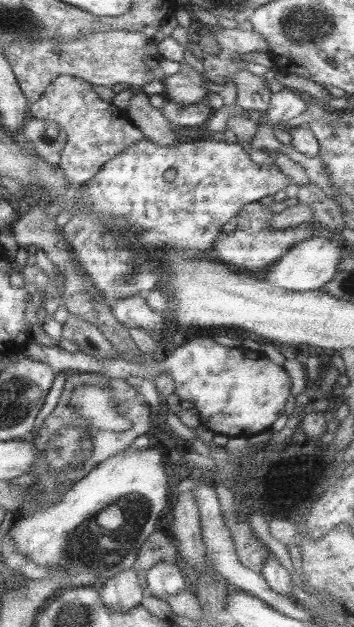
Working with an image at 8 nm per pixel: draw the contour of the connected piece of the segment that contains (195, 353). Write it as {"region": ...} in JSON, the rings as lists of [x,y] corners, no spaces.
{"region":[[[200,335],[199,337],[186,336],[184,342],[178,347],[172,347],[166,352],[165,359],[154,361],[150,356],[144,358],[141,363],[128,362],[121,357],[104,358],[98,360],[90,355],[86,355],[80,350],[74,352],[60,348],[59,346],[41,346],[30,341],[22,351],[23,355],[30,359],[45,363],[53,372],[72,369],[81,374],[99,374],[100,377],[110,377],[125,380],[126,378],[142,377],[142,379],[154,379],[158,374],[166,372],[172,378],[174,389],[172,393],[178,396],[179,401],[186,401],[196,409],[200,424],[214,434],[221,434],[228,438],[249,438],[264,431],[268,431],[272,423],[283,414],[284,405],[290,395],[291,381],[282,366],[275,365],[261,352],[249,350],[244,347],[228,347],[220,345],[209,337]]]}

